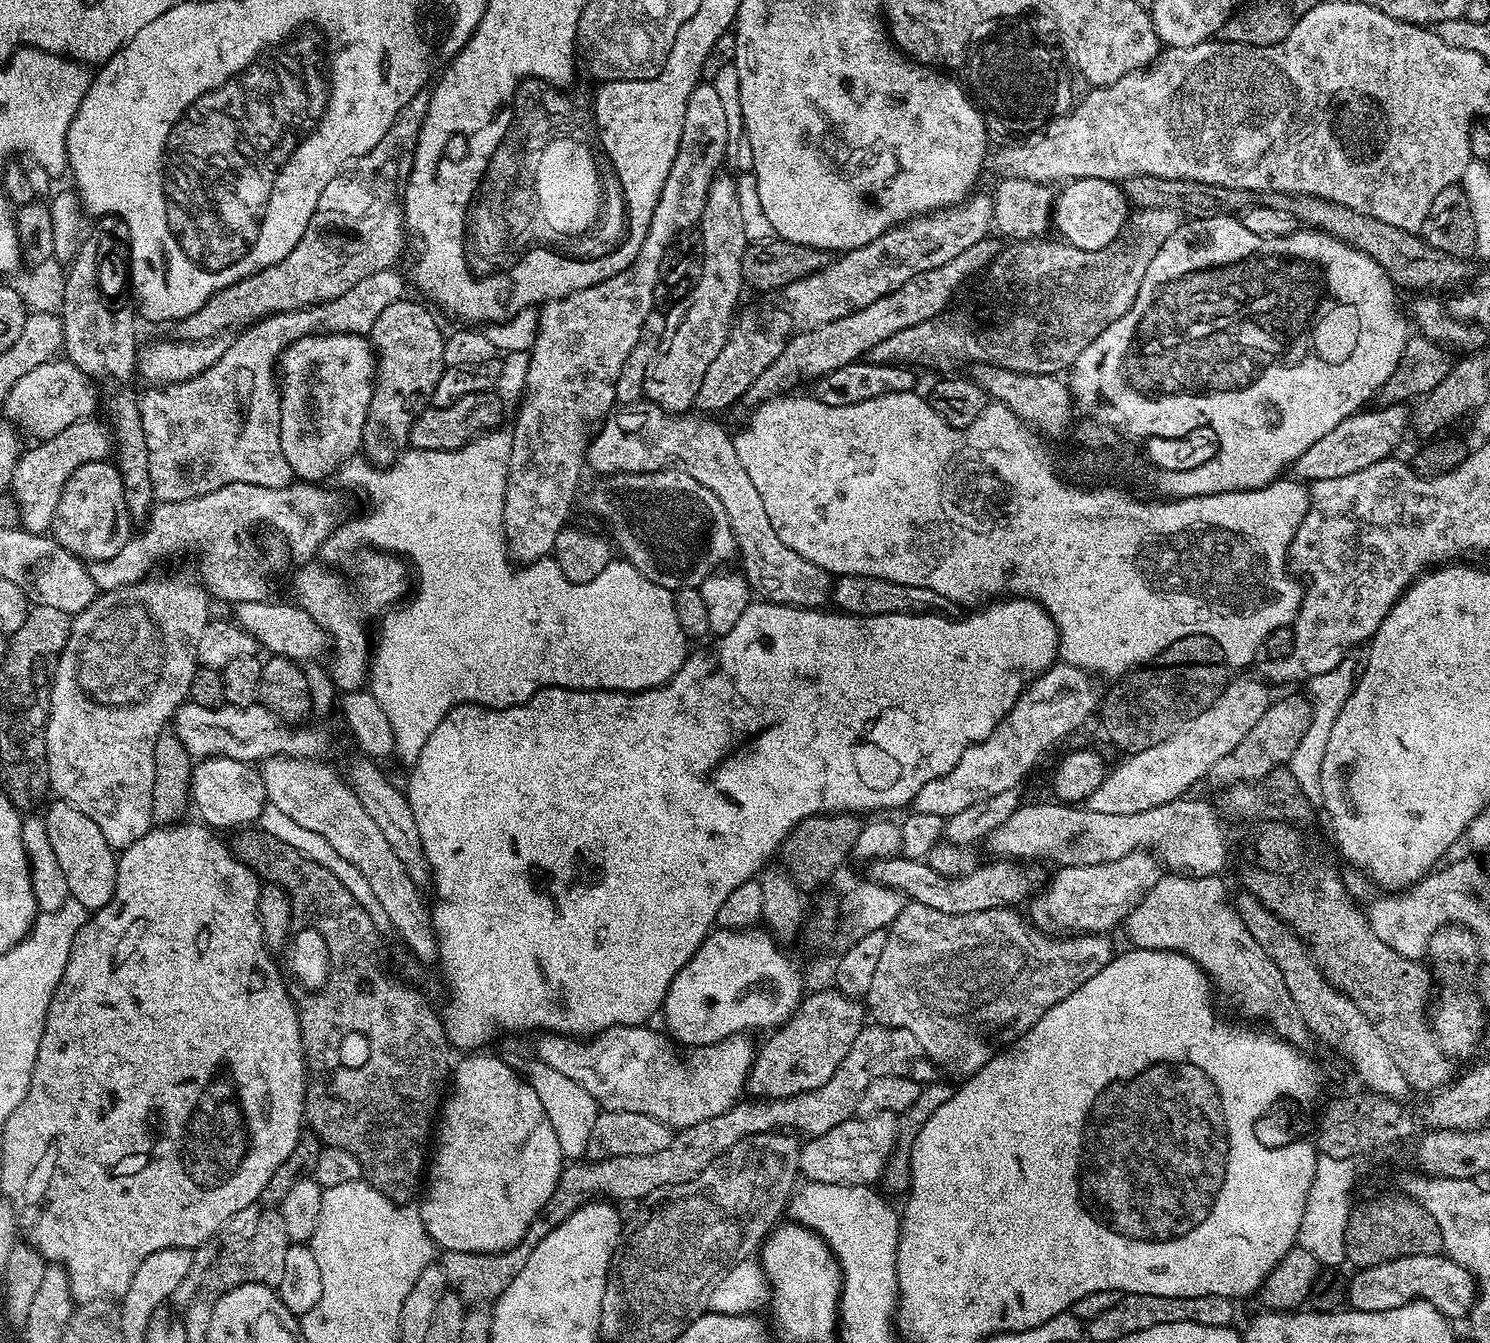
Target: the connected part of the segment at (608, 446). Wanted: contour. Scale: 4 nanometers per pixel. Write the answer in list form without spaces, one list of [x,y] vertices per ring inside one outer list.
[[[647,398],[619,405],[604,417],[589,439],[587,467],[600,472],[596,474],[654,472],[658,468],[656,456],[665,456],[722,502],[728,529],[736,539],[735,551],[744,562],[742,575],[757,597],[774,604],[793,604],[795,608],[824,608],[832,595],[833,577],[776,537],[770,518],[766,518],[766,505],[738,459],[730,432],[728,436],[727,430],[707,415],[692,415],[663,412]]]

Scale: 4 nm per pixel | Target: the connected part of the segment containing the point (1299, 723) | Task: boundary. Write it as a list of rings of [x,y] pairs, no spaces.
[[[1284,696],[1281,700],[1273,699],[1253,729],[1242,738],[1225,758],[1220,758],[1211,768],[1208,780],[1221,788],[1235,784],[1255,783],[1263,780],[1270,773],[1283,769],[1288,759],[1298,750],[1298,742],[1306,738],[1306,730],[1312,725],[1314,708],[1308,705],[1304,696]]]

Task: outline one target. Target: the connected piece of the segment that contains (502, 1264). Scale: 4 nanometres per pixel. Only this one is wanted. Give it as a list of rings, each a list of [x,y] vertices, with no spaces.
[[[869,1023],[858,1034],[858,1038],[854,1038],[854,1046],[850,1046],[850,1054],[846,1054],[846,1058],[842,1058],[842,1066],[838,1066],[838,1070],[834,1070],[834,1078],[830,1078],[830,1082],[826,1082],[826,1086],[818,1086],[818,1090],[810,1090],[797,1096],[787,1096],[781,1100],[752,1098],[747,1101],[749,1104],[737,1103],[730,1110],[718,1114],[718,1118],[706,1118],[706,1122],[698,1122],[698,1126],[679,1129],[673,1135],[670,1146],[666,1146],[666,1150],[658,1150],[658,1154],[626,1154],[605,1160],[584,1158],[579,1162],[565,1163],[562,1174],[558,1178],[558,1186],[554,1186],[554,1194],[550,1194],[544,1211],[529,1226],[528,1233],[524,1235],[524,1239],[520,1243],[506,1249],[505,1252],[444,1252],[441,1255],[442,1258],[439,1257],[438,1263],[446,1274],[449,1289],[457,1292],[464,1300],[465,1305],[487,1305],[489,1302],[496,1301],[502,1294],[502,1290],[506,1290],[506,1286],[510,1286],[510,1282],[514,1282],[518,1270],[522,1270],[522,1266],[526,1266],[526,1262],[530,1258],[530,1250],[534,1245],[542,1242],[542,1238],[546,1238],[546,1234],[550,1234],[550,1230],[554,1230],[554,1226],[566,1222],[566,1218],[570,1218],[570,1214],[574,1214],[574,1210],[578,1210],[589,1200],[597,1198],[607,1198],[612,1202],[645,1200],[651,1192],[662,1186],[681,1184],[702,1174],[702,1170],[706,1170],[706,1166],[710,1166],[710,1162],[714,1162],[714,1158],[718,1158],[718,1154],[730,1150],[730,1146],[734,1146],[734,1142],[754,1134],[791,1130],[796,1134],[805,1132],[803,1135],[808,1138],[821,1136],[826,1134],[826,1130],[834,1130],[834,1126],[851,1120],[857,1115],[862,1094],[866,1094],[866,1086],[870,1086],[870,1082],[874,1082],[874,1078],[886,1078],[887,1076],[910,1078],[923,1086],[933,1079],[932,1072],[934,1073],[932,1059],[924,1053],[922,1046],[918,1046],[918,1038],[914,1038],[914,1034],[910,1034],[910,1030],[886,1028],[882,1024]]]

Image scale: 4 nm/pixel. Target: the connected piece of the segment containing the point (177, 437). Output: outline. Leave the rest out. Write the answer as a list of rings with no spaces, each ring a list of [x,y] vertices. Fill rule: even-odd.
[[[378,270],[378,274],[362,278],[358,286],[346,290],[346,294],[338,294],[338,298],[293,312],[279,312],[247,325],[237,335],[241,336],[229,343],[226,354],[202,374],[177,384],[149,387],[149,392],[139,397],[139,402],[153,497],[165,504],[193,500],[222,486],[230,486],[230,482],[250,482],[254,486],[275,488],[293,483],[290,462],[286,462],[286,454],[282,454],[280,437],[280,389],[274,371],[280,355],[303,336],[325,336],[328,332],[368,336],[374,322],[378,322],[378,314],[382,314],[390,302],[398,302],[405,296],[404,280],[396,270]]]

